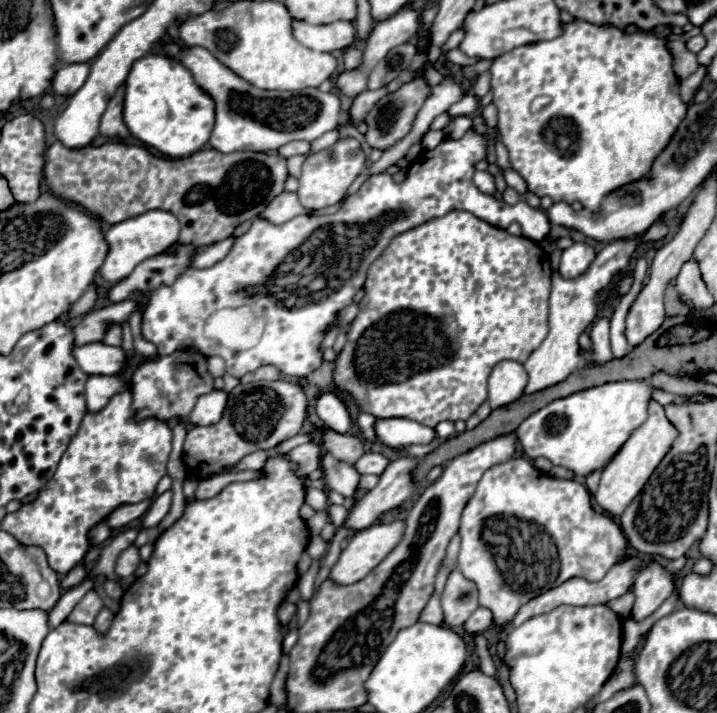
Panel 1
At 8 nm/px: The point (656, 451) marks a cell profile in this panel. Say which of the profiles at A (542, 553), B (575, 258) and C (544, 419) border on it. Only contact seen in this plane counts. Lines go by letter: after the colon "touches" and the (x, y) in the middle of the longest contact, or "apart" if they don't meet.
A: touches (601, 510)
B: apart
C: touches (629, 436)

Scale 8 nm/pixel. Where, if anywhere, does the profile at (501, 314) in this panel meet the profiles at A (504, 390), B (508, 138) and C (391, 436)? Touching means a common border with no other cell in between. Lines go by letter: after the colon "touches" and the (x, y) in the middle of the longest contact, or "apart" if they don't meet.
A: touches (493, 368)
B: apart
C: touches (407, 417)

